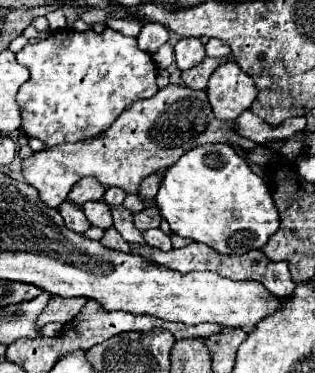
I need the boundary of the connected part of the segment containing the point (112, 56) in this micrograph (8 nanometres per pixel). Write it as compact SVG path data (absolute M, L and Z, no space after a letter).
M111 27L103 29L101 33L95 33L93 29L87 29L83 33L55 31L47 39L41 39L33 45L27 43L17 53L17 61L31 73L29 81L25 81L17 93L17 103L21 107L21 131L27 137L43 141L47 147L95 137L111 127L111 123L131 103L139 99L149 99L159 91L155 83L157 65L151 55L137 47L135 37L127 37Z

